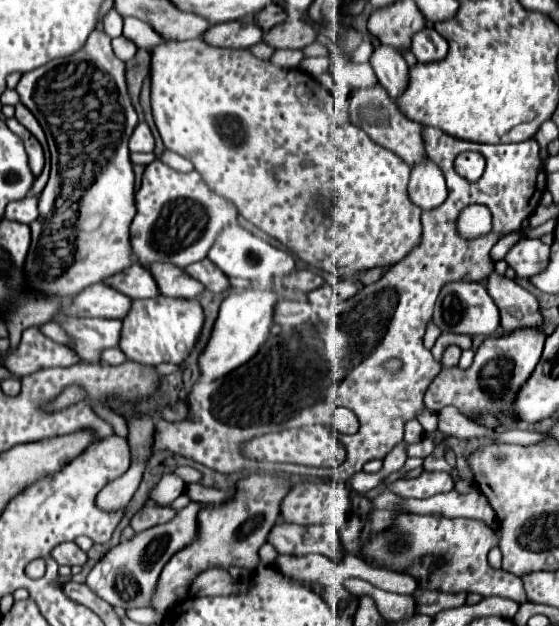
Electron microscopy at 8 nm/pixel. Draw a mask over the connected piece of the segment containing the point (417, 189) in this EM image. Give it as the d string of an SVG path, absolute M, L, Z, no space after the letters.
M425 157L421 163L411 167L409 177L409 199L421 207L421 209L433 209L439 207L447 199L447 187L445 177L439 165L435 165L429 157Z

